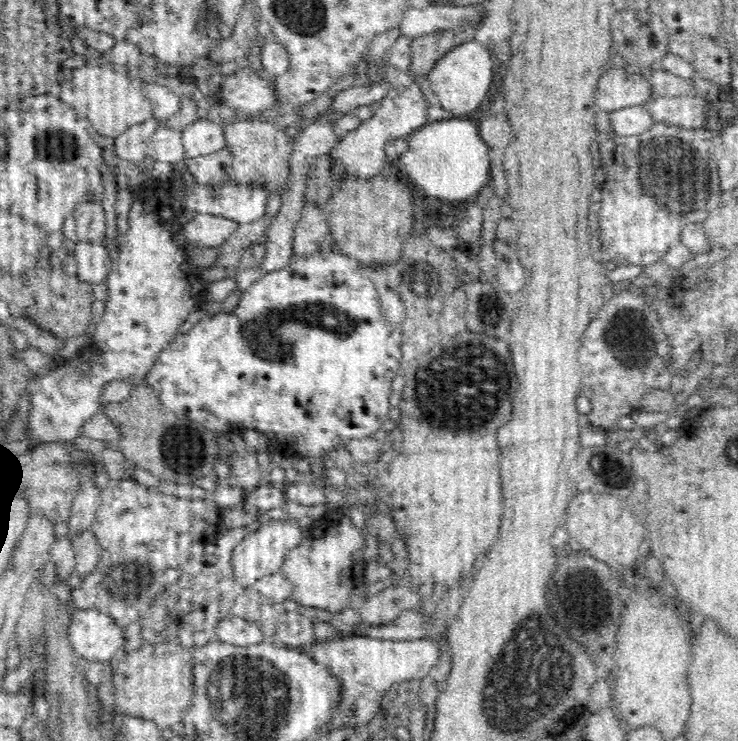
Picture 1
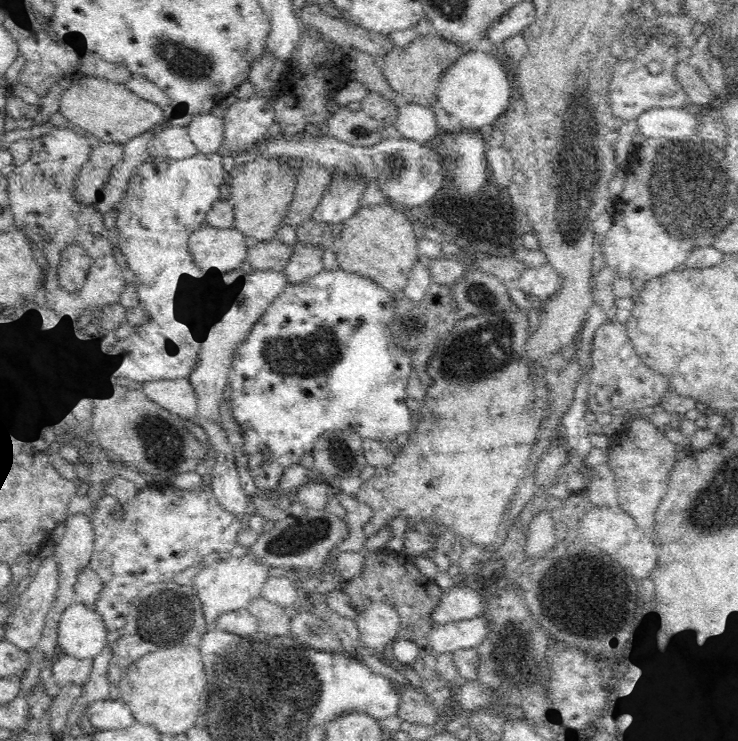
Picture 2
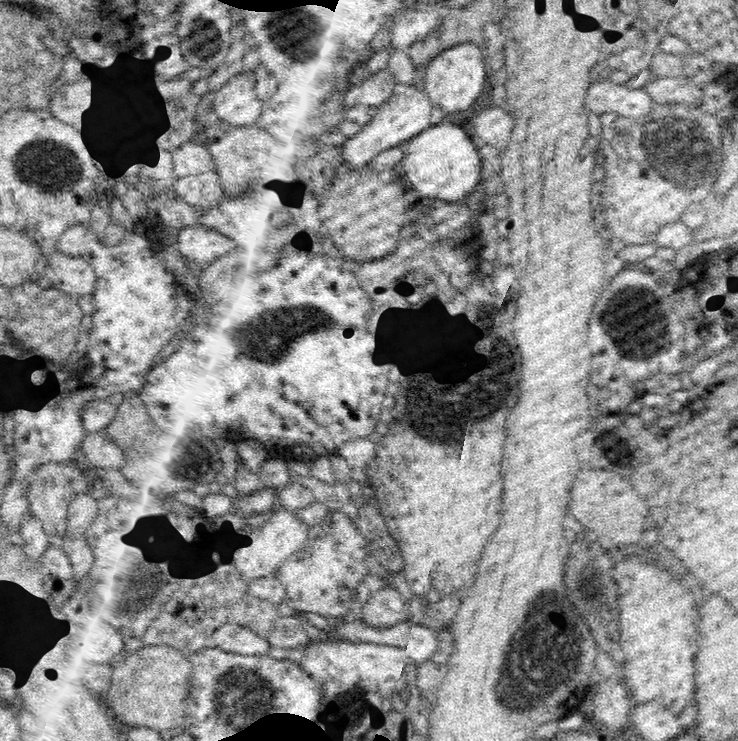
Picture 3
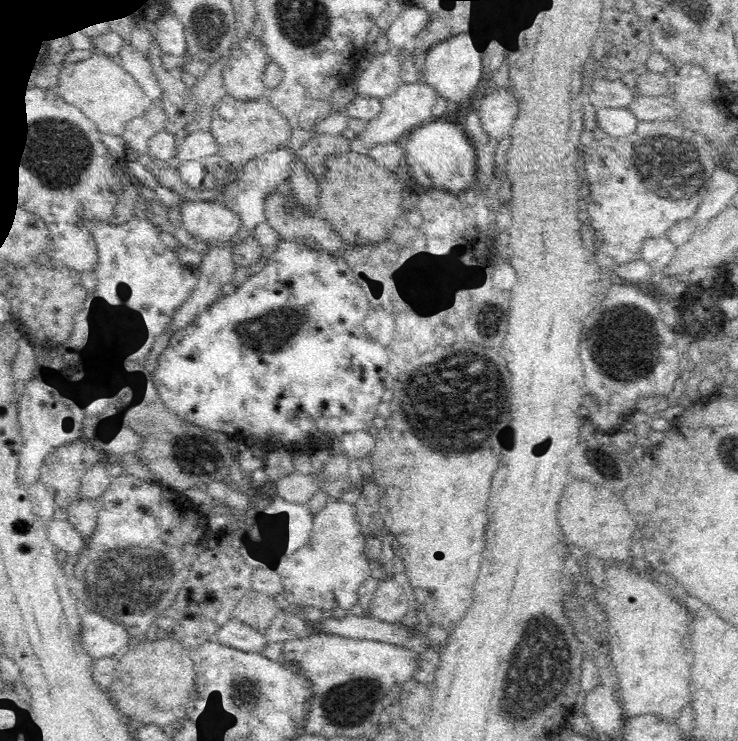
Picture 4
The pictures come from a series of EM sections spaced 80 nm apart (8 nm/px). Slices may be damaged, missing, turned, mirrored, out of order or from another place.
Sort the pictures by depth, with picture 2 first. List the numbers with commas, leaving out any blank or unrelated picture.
2, 1, 3, 4

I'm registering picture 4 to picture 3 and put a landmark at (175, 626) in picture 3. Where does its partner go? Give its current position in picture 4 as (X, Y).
(177, 621)

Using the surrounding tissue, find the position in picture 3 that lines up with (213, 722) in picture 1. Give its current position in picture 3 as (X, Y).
(211, 727)

